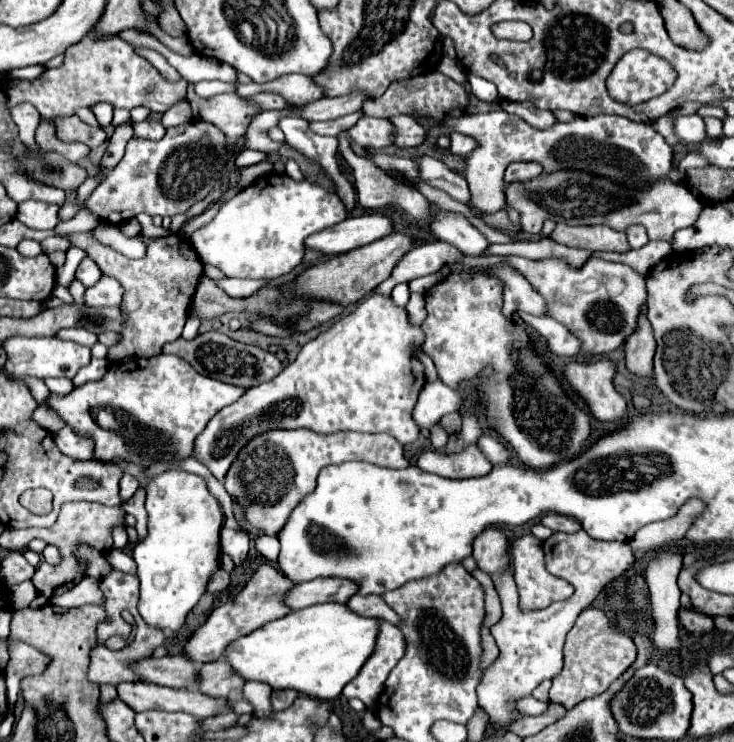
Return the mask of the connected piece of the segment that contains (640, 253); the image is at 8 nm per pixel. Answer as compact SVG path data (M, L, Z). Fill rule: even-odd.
M648 242L640 250L630 250L630 252L624 252L624 254L595 251L592 256L600 256L600 258L606 258L606 260L612 260L612 262L622 262L622 264L634 266L636 270L640 270L646 276L670 252L672 252L672 248L666 242Z

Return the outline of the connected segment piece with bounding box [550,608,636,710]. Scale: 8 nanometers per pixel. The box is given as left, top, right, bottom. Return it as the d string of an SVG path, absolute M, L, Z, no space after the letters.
M586 608L566 636L564 668L558 674L558 678L552 678L550 702L562 704L566 710L572 710L582 700L602 694L618 676L622 676L622 672L634 660L636 660L636 646L630 634L614 626L602 610Z

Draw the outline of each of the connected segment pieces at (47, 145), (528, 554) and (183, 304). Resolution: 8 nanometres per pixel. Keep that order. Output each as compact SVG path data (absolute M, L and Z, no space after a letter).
M82 38L66 50L66 60L60 68L44 70L36 80L12 80L8 88L8 104L18 104L28 100L40 112L40 126L36 130L36 144L42 150L58 150L66 154L70 162L84 158L90 148L84 144L64 144L54 136L54 126L50 124L56 116L70 116L76 108L92 108L96 102L110 102L114 108L132 110L136 106L146 106L152 112L164 114L174 104L186 100L186 86L182 82L168 82L146 58L140 58L132 46L122 38Z
M526 534L516 540L514 550L512 550L512 566L514 566L514 580L518 586L518 596L520 596L520 610L544 610L552 602L562 602L572 596L574 588L562 580L552 576L544 568L544 554L542 554L542 542L536 540L532 534Z
M88 232L70 234L68 238L72 246L82 248L100 266L104 276L116 278L124 288L124 296L120 302L122 312L120 340L109 348L107 354L109 362L116 364L120 360L136 356L146 358L158 356L164 344L174 342L182 334L190 298L202 276L202 262L194 252L190 240L186 240L182 234L174 234L168 238L150 238L146 256L140 260L130 260L124 254L102 246L100 242L90 238Z

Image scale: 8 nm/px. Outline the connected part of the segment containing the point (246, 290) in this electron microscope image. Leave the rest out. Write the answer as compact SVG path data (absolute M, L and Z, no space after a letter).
M220 278L214 280L218 288L222 288L232 298L246 298L260 290L268 280L240 280L240 278Z

